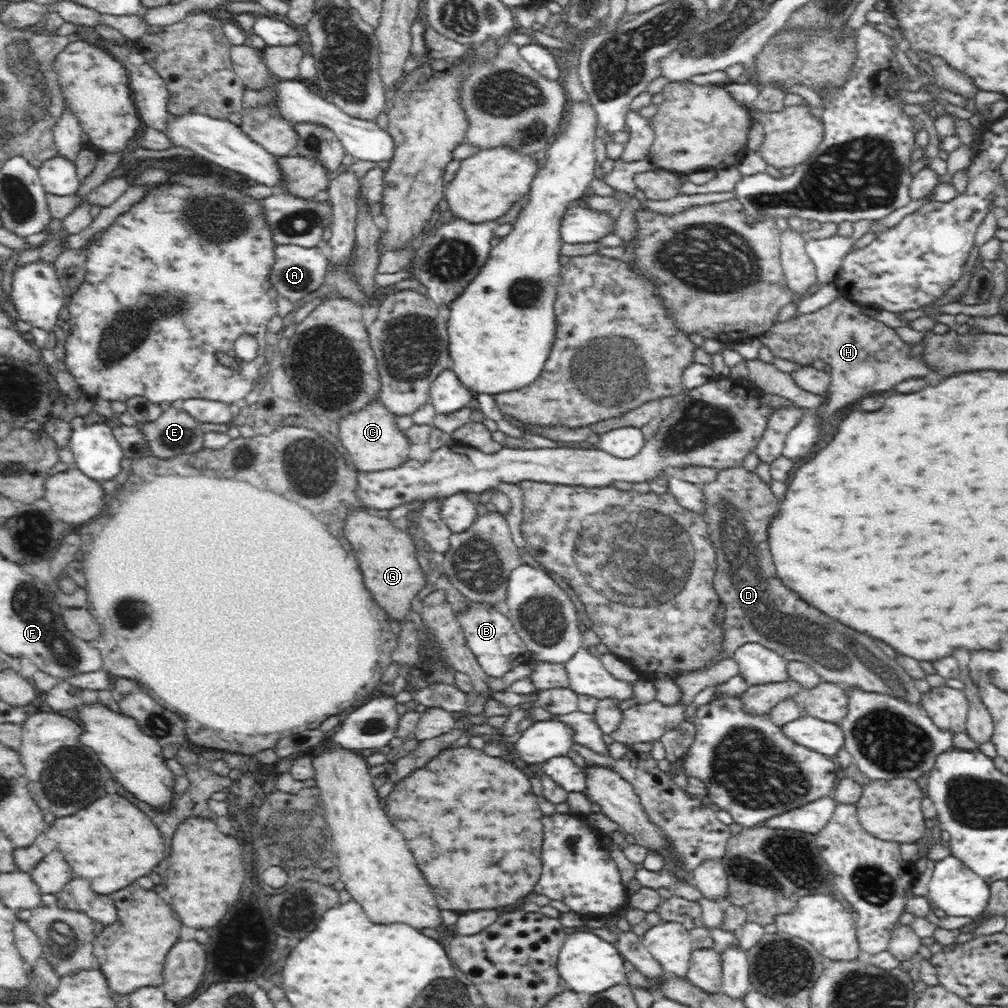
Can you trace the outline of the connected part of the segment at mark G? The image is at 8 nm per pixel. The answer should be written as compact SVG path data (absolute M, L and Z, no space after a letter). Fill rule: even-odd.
M365 509L354 510L344 523L344 534L356 550L356 559L360 562L360 570L364 574L364 584L374 600L388 616L399 624L408 619L412 600L427 584L424 575L426 566L418 550L414 548L414 540L407 530L400 530L388 520L370 516ZM364 528L364 530L362 530ZM396 530L396 532L394 532Z

